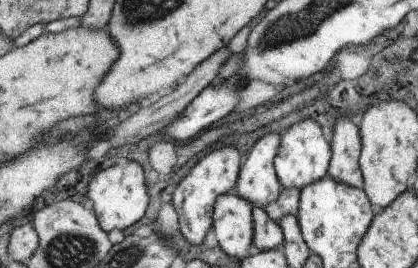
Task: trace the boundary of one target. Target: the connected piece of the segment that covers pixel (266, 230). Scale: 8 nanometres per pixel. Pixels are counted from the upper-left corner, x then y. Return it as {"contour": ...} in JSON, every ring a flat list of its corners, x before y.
{"contour":[[261,207,250,210,252,218,252,243,260,250,281,248,283,237,278,223,273,222]]}

